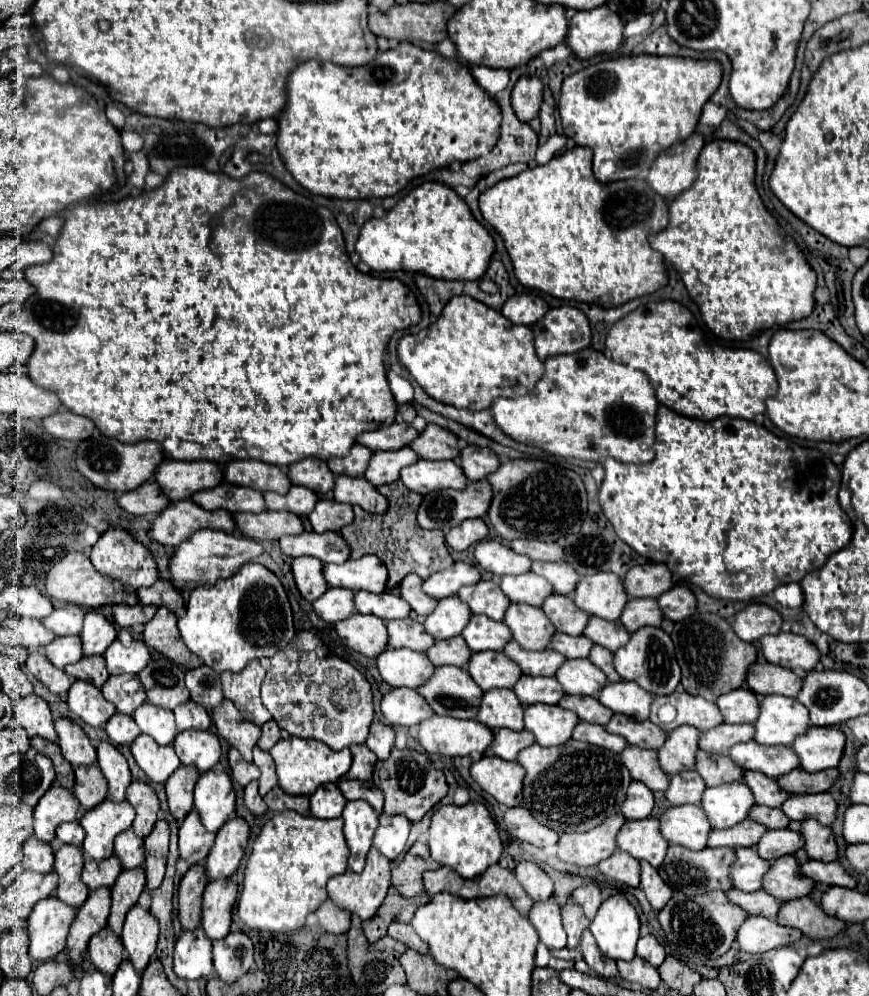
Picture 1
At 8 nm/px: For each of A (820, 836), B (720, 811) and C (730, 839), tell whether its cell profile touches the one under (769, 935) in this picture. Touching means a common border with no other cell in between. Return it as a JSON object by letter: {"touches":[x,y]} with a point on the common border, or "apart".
{"A":"apart","B":"apart","C":"apart"}

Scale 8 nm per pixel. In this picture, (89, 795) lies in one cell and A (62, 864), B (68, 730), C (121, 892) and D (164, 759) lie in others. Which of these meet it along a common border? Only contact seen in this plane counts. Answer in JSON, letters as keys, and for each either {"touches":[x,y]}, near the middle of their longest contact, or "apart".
{"A":"apart","B":{"touches":[85,765]},"C":"apart","D":"apart"}

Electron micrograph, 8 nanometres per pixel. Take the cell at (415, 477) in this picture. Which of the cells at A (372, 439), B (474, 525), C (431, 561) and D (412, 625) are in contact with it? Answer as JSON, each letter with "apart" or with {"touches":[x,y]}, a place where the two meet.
{"A":"apart","B":"apart","C":{"touches":[408,488]},"D":"apart"}

